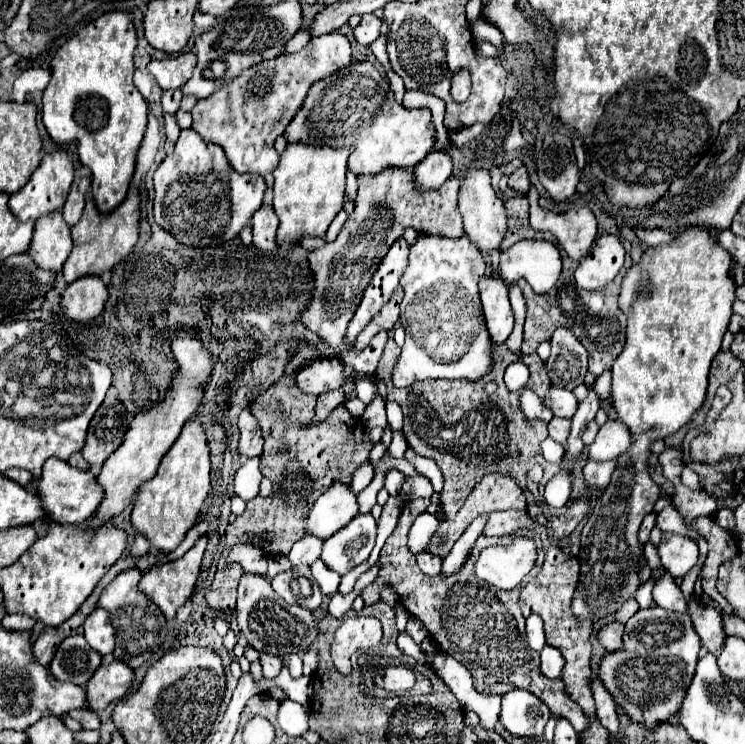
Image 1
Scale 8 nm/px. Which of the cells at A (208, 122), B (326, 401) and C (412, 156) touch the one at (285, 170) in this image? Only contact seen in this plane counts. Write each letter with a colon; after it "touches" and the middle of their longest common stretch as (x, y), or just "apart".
A: touches (278, 163)
B: apart
C: touches (326, 146)

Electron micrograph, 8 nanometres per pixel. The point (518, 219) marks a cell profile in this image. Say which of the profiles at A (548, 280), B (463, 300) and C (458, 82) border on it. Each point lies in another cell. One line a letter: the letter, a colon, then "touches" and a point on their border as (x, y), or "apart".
A: touches (527, 238)
B: apart
C: apart

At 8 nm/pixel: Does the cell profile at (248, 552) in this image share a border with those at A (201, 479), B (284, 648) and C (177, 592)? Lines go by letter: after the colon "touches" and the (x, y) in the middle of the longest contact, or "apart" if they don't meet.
A: apart
B: touches (255, 572)
C: apart

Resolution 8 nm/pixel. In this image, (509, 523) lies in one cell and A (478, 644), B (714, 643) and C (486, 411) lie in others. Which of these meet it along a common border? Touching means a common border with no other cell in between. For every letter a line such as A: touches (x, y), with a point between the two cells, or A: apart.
A: touches (494, 536)
B: apart
C: apart

